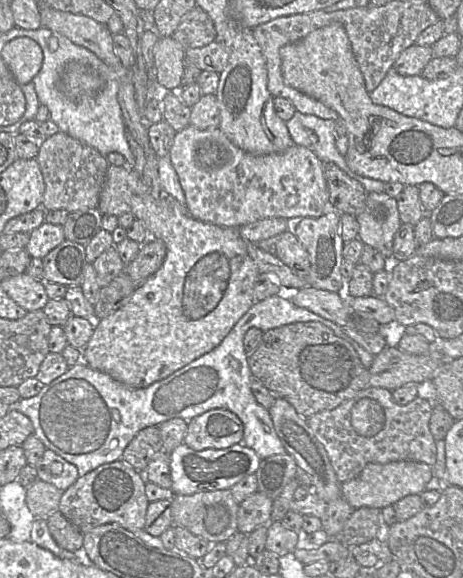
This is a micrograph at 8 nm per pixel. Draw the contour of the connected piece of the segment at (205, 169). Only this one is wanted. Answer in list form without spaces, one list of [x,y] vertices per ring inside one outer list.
[[[188,125],[186,128],[184,128],[183,130],[177,132],[175,134],[174,137],[174,141],[173,141],[173,145],[170,149],[170,160],[172,163],[172,166],[175,170],[175,172],[177,173],[180,185],[184,191],[185,194],[185,198],[186,198],[186,208],[189,212],[189,214],[206,223],[210,223],[210,224],[214,224],[217,226],[221,226],[221,227],[226,227],[226,228],[239,228],[240,226],[246,225],[246,224],[250,224],[262,219],[267,219],[267,218],[284,218],[289,220],[290,222],[292,222],[292,226],[294,225],[295,222],[299,221],[300,219],[306,218],[306,217],[320,217],[322,216],[326,211],[328,211],[330,209],[330,195],[329,195],[329,190],[328,190],[328,186],[327,186],[327,181],[325,179],[325,174],[324,174],[324,170],[323,170],[323,166],[322,166],[322,161],[308,148],[304,147],[304,146],[300,146],[300,145],[296,145],[293,144],[292,146],[290,146],[288,149],[282,151],[282,152],[276,152],[276,153],[271,153],[271,154],[267,154],[267,155],[253,155],[250,154],[248,152],[243,151],[242,149],[240,149],[239,147],[237,147],[219,128],[215,128],[215,129],[206,129],[206,130],[200,130],[197,129],[193,126]]]

